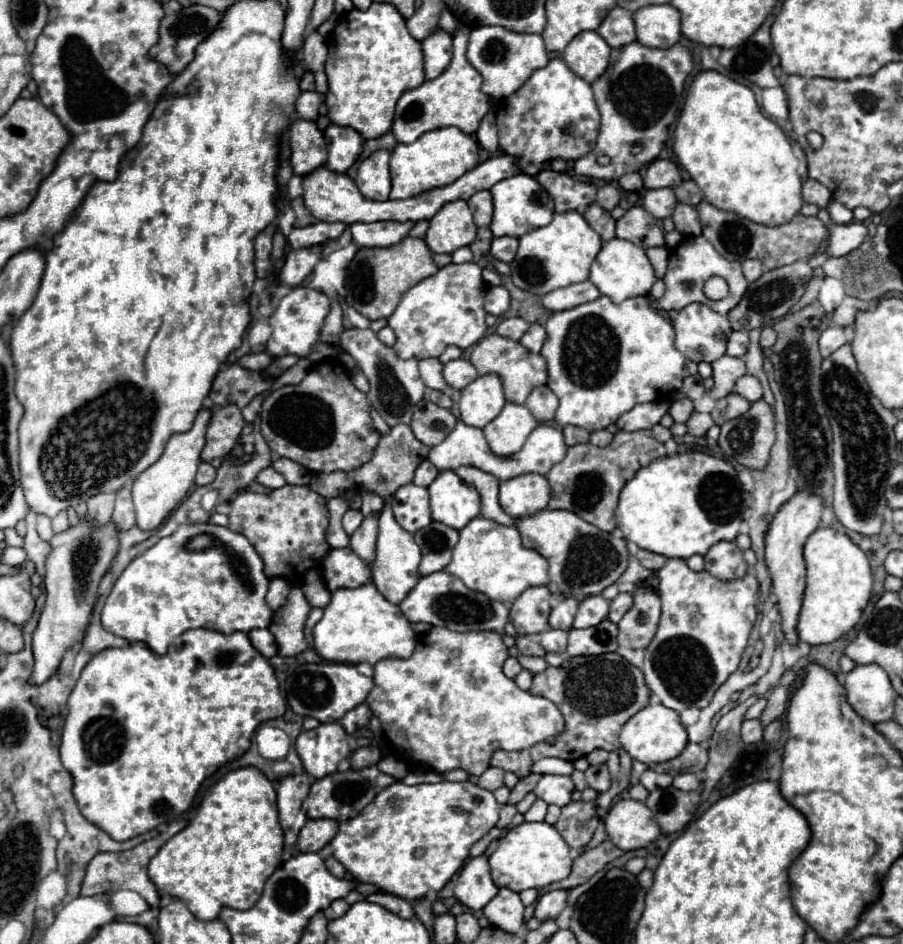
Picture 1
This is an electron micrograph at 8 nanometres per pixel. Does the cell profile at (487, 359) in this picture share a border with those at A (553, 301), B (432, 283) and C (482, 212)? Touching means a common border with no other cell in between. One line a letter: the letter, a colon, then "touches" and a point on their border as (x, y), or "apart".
A: apart
B: touches (478, 340)
C: apart

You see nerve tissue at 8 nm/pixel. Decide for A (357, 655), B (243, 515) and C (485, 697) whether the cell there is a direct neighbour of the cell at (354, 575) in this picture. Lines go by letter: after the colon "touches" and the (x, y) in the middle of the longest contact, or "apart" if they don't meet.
A: touches (351, 587)
B: touches (323, 557)
C: apart

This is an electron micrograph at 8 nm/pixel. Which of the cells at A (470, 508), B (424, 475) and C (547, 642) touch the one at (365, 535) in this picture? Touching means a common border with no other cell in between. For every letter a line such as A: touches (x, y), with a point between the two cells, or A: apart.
A: apart
B: apart
C: apart

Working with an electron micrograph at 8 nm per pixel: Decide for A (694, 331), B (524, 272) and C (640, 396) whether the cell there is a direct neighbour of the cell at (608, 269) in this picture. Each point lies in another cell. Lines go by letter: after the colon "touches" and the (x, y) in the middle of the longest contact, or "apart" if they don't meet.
A: apart
B: touches (594, 259)
C: touches (623, 299)

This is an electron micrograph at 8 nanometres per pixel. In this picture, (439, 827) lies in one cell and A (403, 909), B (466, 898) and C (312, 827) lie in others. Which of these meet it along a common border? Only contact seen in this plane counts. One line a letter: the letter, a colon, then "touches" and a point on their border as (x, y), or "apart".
A: touches (393, 894)
B: touches (463, 864)
C: touches (336, 832)

